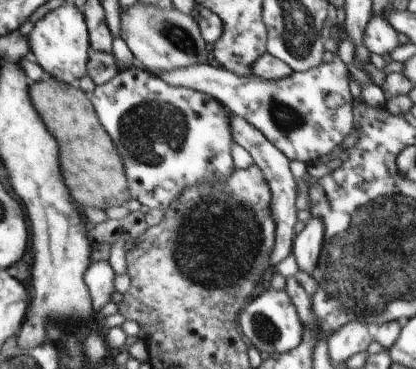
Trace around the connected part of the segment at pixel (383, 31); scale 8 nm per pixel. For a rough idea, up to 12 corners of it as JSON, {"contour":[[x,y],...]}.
{"contour":[[373,16],[363,43],[384,58],[399,45],[386,17]]}

